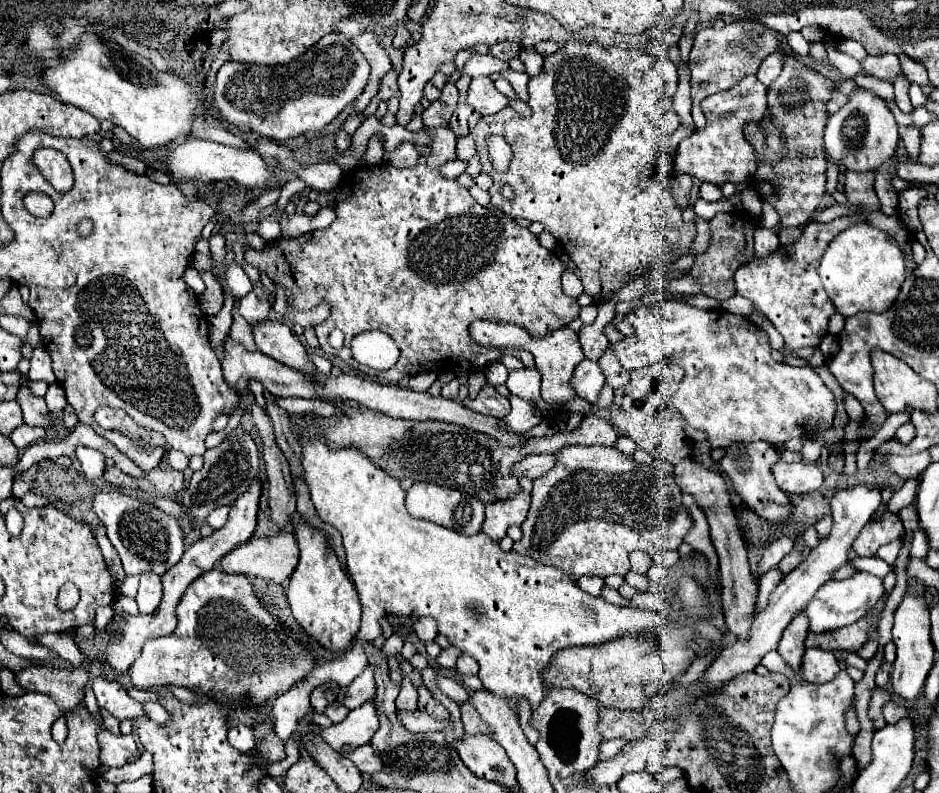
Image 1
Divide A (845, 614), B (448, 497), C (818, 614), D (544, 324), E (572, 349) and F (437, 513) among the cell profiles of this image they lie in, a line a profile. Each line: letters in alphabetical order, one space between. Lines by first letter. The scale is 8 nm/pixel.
A C
B F
D
E

